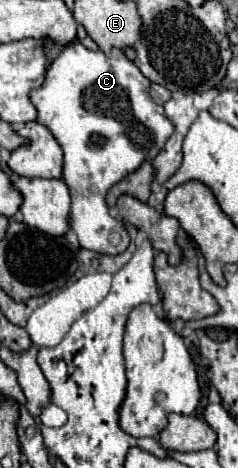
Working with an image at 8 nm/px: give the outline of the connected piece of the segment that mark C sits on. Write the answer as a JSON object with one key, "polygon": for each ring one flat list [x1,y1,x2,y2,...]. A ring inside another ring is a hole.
{"polygon":[[74,41,52,61,44,85,30,91,30,99,38,109,36,121,50,129,64,151,62,179,72,195,70,225,84,249,118,255,130,243,124,225,108,213,106,193,136,171,144,159,154,159,174,131,148,89,150,79,142,75,122,49,112,49,110,55,104,55],[110,115,120,115,120,121]]}

